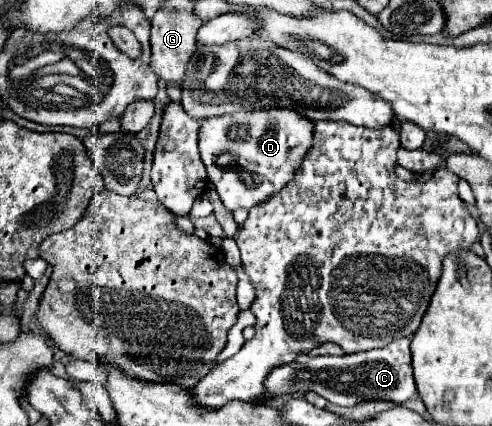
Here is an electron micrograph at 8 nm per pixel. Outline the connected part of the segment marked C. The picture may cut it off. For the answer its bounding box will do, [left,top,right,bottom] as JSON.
[266,338,416,406]

